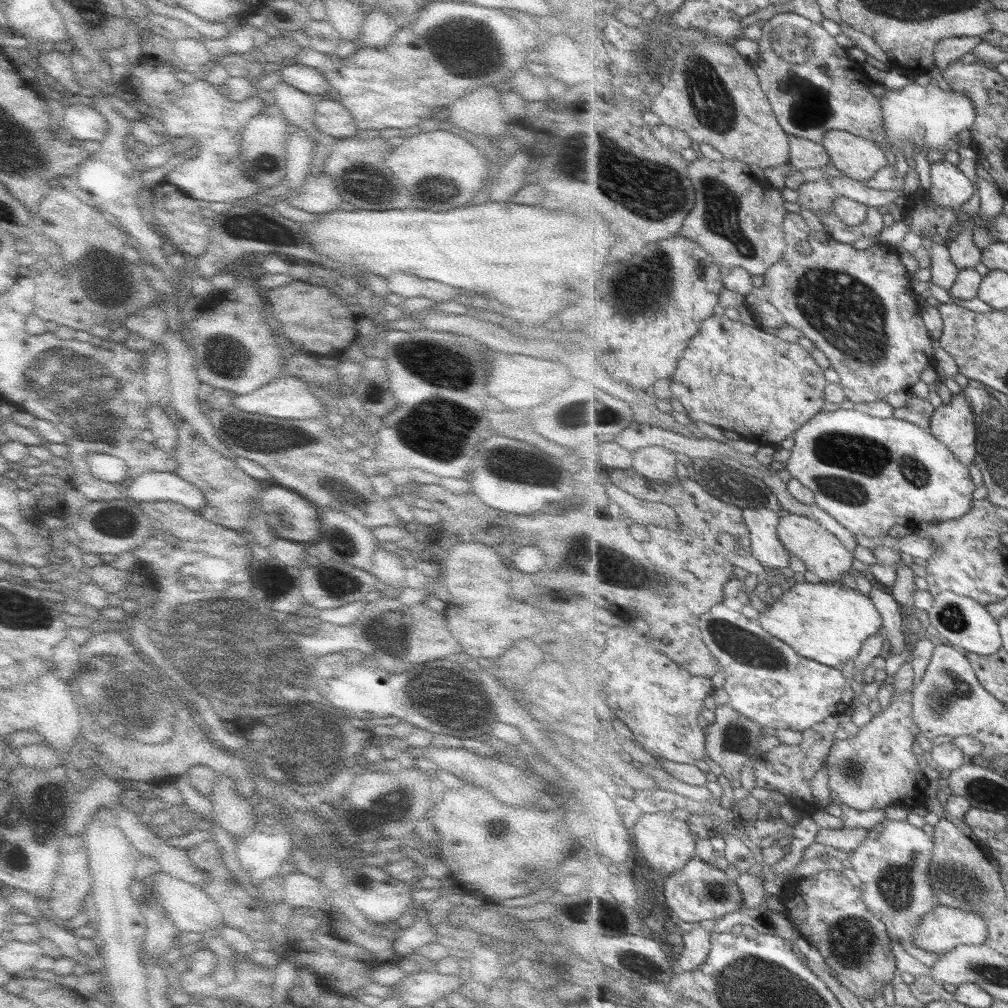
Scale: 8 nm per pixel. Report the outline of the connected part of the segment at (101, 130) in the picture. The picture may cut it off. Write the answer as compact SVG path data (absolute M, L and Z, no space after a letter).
M66 103L65 115L62 121L54 124L70 130L77 140L96 140L102 143L109 132L108 121L96 108L85 104Z

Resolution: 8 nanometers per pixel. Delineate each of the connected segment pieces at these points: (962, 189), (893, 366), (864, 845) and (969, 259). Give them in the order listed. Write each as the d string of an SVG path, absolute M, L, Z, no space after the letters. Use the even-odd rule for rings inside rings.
M952 162L932 164L930 196L936 207L958 209L976 196L976 184Z
M789 212L785 222L788 250L780 262L765 275L765 284L756 287L745 297L746 306L763 328L776 331L792 325L809 337L816 347L824 352L832 368L840 376L840 384L847 397L855 404L885 401L892 392L908 391L928 367L934 366L934 343L936 338L924 324L924 307L918 300L913 287L913 276L902 264L902 254L889 244L875 244L865 250L854 248L853 244L838 242L828 230L812 230L804 215ZM800 242L809 242L812 252L804 254L798 250Z
M886 819L882 826L878 825L870 831L866 841L862 841L860 847L853 850L848 859L850 866L862 881L861 889L865 904L886 924L893 942L904 944L904 940L909 940L914 943L914 936L920 928L922 918L941 905L937 898L937 891L934 889L934 883L932 883L932 877L930 877L934 846L935 840L932 840L932 836L926 830L908 821Z
M965 220L957 235L957 238L949 244L954 263L961 269L976 269L983 263L984 249L978 248L974 242L974 220Z

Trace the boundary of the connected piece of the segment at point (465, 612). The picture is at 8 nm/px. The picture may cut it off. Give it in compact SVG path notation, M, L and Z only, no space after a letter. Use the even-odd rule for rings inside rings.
M480 542L458 544L452 548L442 571L441 579L445 581L450 594L449 607L445 610L448 629L458 640L462 650L468 652L472 658L500 658L516 640L520 640L524 636L532 636L546 626L544 610L512 600L508 566L504 564L494 548L488 548L486 544L480 544Z

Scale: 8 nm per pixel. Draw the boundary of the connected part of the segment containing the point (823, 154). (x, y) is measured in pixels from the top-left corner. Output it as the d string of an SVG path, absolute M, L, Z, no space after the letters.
M790 135L791 165L795 171L810 168L824 169L832 165L832 158L822 143Z

